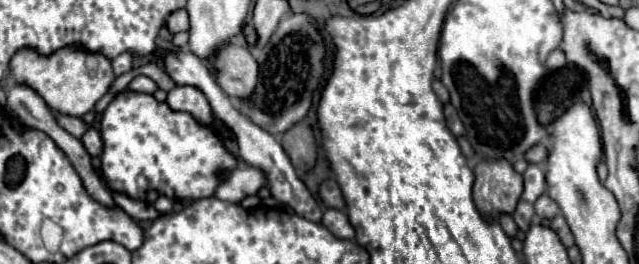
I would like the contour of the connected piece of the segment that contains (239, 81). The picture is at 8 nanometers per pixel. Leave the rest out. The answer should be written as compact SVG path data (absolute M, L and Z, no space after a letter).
M224 45L214 61L218 69L218 85L230 95L248 99L258 81L258 65L248 49L238 45Z

